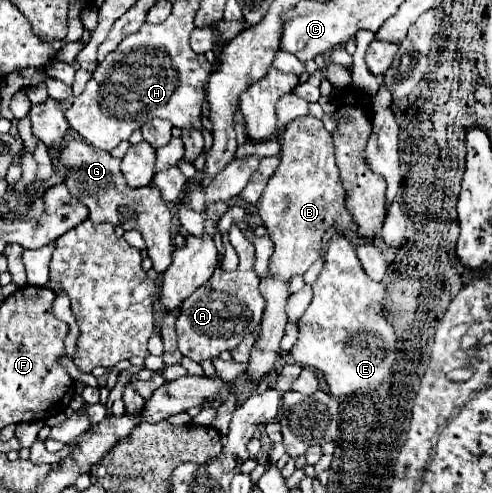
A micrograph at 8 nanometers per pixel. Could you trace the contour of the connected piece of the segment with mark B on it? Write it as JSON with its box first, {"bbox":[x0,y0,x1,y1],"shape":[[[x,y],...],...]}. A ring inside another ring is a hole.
{"bbox":[246,115,354,383],"shape":[[[312,115],[296,119],[284,129],[280,141],[282,163],[276,169],[274,177],[268,181],[258,201],[258,213],[264,221],[264,227],[268,229],[268,235],[274,241],[274,255],[270,265],[272,277],[260,281],[260,293],[266,299],[266,309],[260,323],[260,333],[248,359],[246,377],[250,383],[256,383],[260,377],[264,377],[280,355],[280,339],[288,321],[284,313],[286,299],[290,295],[288,279],[292,275],[304,275],[308,267],[322,257],[322,237],[328,227],[338,225],[346,229],[354,223],[352,215],[344,207],[346,193],[340,185],[340,175],[336,169],[332,135],[324,129],[322,121]]]}

